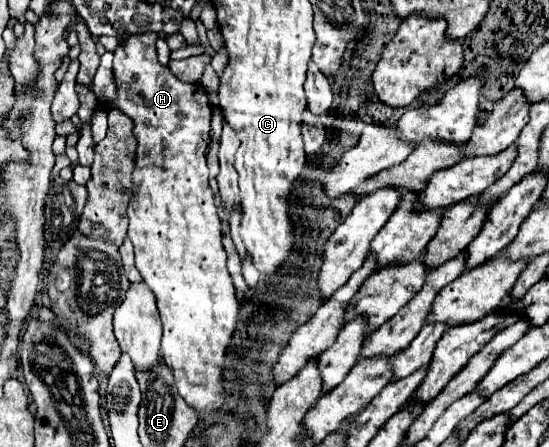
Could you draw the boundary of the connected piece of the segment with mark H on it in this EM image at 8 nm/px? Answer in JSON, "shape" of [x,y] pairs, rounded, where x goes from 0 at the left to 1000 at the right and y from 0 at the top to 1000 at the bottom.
{"shape":[[[260,74],[239,78],[235,87],[228,87],[228,105],[213,105],[206,132],[213,221],[180,230],[180,239],[191,248],[217,244],[231,262],[239,262],[246,280],[242,302],[250,311],[250,342],[242,383],[242,441],[231,463],[231,530],[246,553],[246,597],[286,664],[286,687],[297,723],[293,785],[301,812],[319,834],[326,884],[359,919],[384,928],[410,897],[410,879],[403,866],[406,821],[399,812],[410,808],[410,785],[435,709],[435,673],[428,664],[428,642],[410,593],[413,570],[403,548],[403,499],[395,485],[395,463],[388,454],[381,378],[373,365],[373,333],[384,320],[384,235],[377,226],[377,208],[362,190],[326,181],[308,159],[308,150],[297,150],[286,136],[282,92],[282,74]]]}

